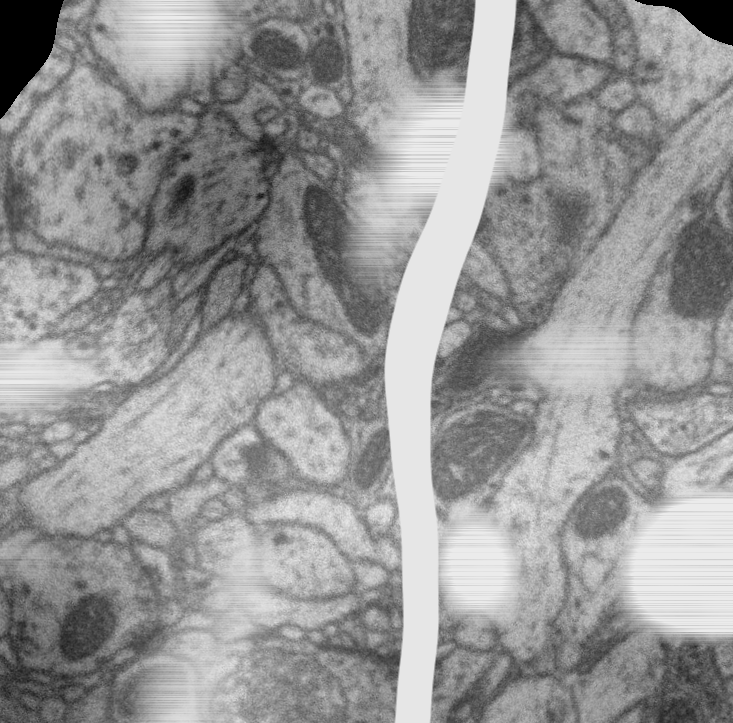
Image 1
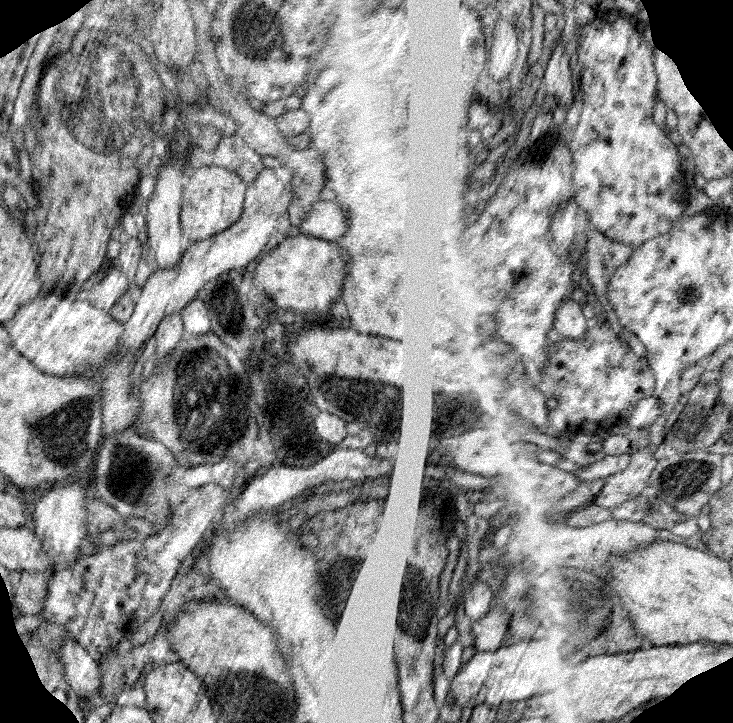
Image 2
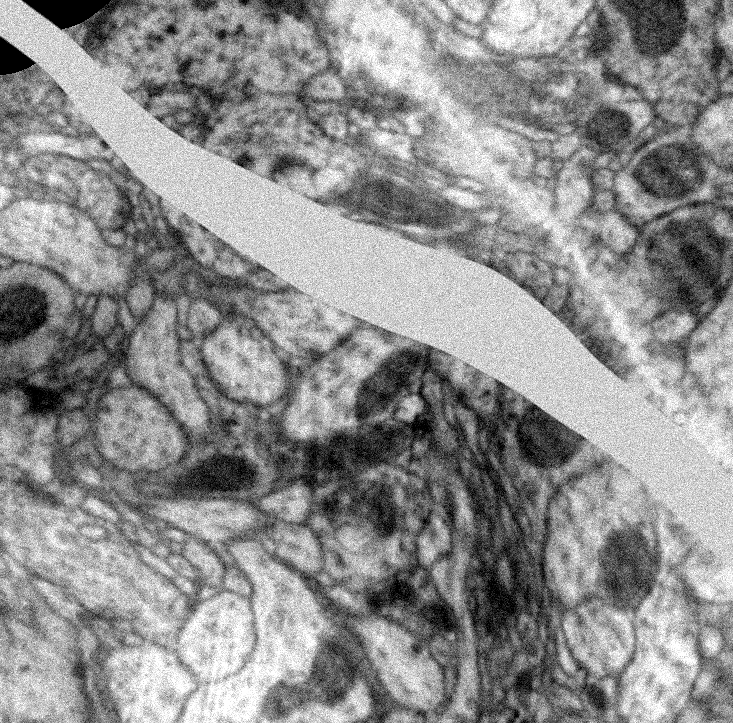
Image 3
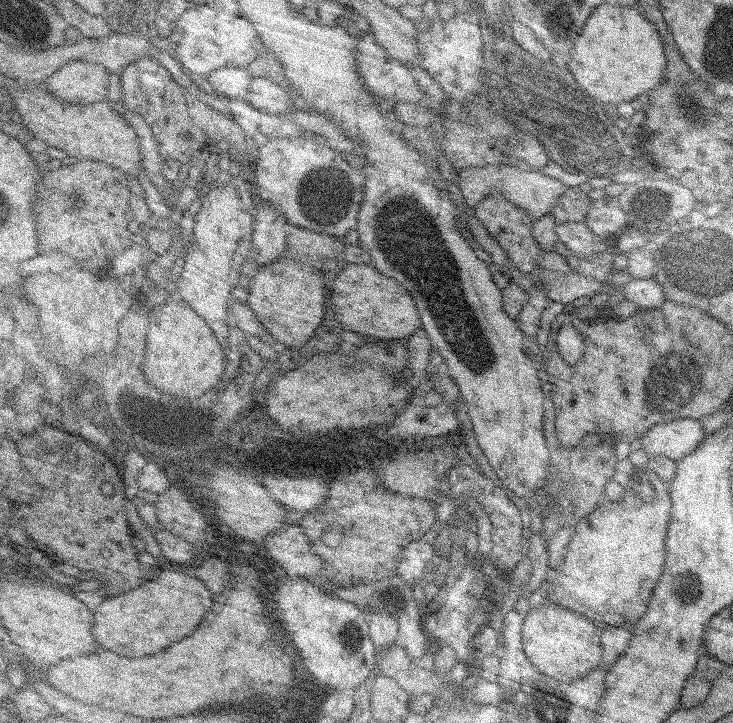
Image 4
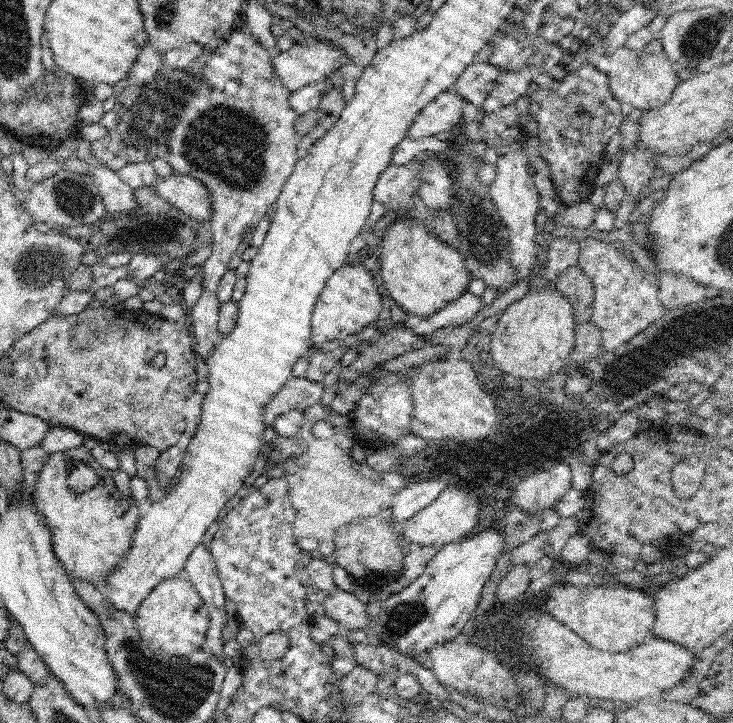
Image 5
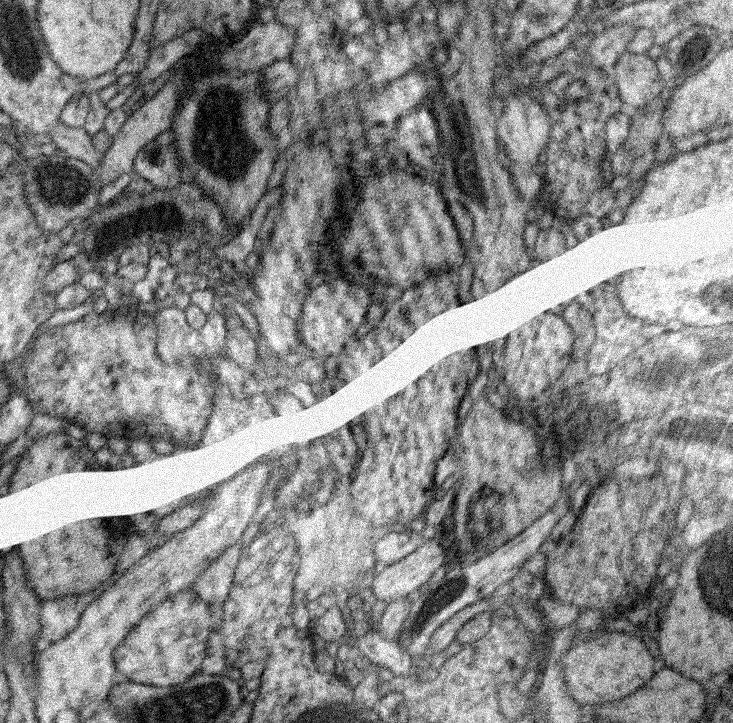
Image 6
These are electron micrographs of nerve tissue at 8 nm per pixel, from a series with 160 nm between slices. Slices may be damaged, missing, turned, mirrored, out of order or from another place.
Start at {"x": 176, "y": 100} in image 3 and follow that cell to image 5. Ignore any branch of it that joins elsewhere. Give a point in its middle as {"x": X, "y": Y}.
{"x": 445, "y": 113}

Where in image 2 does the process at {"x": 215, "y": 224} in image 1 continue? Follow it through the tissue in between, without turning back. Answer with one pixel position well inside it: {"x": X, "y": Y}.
{"x": 596, "y": 379}

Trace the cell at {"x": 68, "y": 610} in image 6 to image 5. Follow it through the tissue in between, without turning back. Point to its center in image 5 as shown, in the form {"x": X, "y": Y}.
{"x": 181, "y": 695}

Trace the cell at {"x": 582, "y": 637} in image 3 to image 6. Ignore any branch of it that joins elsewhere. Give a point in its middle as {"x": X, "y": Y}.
{"x": 162, "y": 652}

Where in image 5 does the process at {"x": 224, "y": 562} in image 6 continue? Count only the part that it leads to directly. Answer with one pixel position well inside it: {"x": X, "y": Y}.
{"x": 200, "y": 570}

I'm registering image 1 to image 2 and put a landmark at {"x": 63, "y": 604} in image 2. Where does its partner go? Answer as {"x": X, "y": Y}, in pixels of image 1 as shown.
{"x": 723, "y": 453}

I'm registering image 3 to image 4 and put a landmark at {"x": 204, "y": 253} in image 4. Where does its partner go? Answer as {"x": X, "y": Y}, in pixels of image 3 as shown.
{"x": 154, "y": 318}

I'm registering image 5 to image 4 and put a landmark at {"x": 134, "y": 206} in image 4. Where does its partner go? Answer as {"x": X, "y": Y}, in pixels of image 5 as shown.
{"x": 604, "y": 219}

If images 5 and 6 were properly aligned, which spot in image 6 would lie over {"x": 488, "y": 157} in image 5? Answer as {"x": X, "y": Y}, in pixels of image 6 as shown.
{"x": 487, "y": 133}

